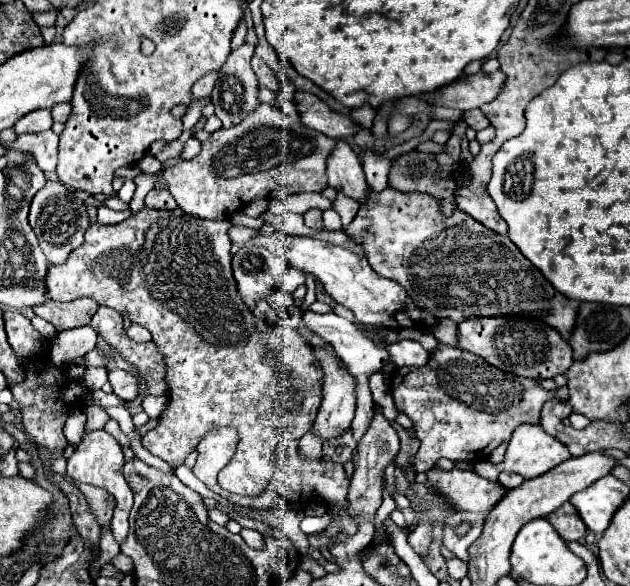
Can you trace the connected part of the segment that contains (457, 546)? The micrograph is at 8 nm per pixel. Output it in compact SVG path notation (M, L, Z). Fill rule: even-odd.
M452 513L448 515L442 523L444 523L444 547L448 547L458 559L462 559L464 563L468 563L470 555L468 555L468 547L482 535L482 525L484 525L484 519L486 515L474 515L474 513ZM462 521L468 521L472 523L472 529L464 535L464 537L458 537L454 533L454 527Z

